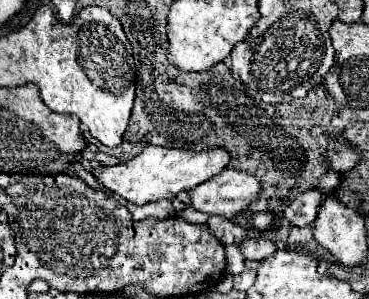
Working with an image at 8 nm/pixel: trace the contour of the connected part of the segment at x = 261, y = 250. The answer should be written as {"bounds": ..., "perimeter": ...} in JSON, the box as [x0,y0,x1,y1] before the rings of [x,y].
{"bounds":[240,239,276,261],"perimeter":[[[244,239],[240,243],[240,251],[246,259],[254,259],[254,261],[262,261],[268,255],[276,253],[276,243],[270,239]]]}

